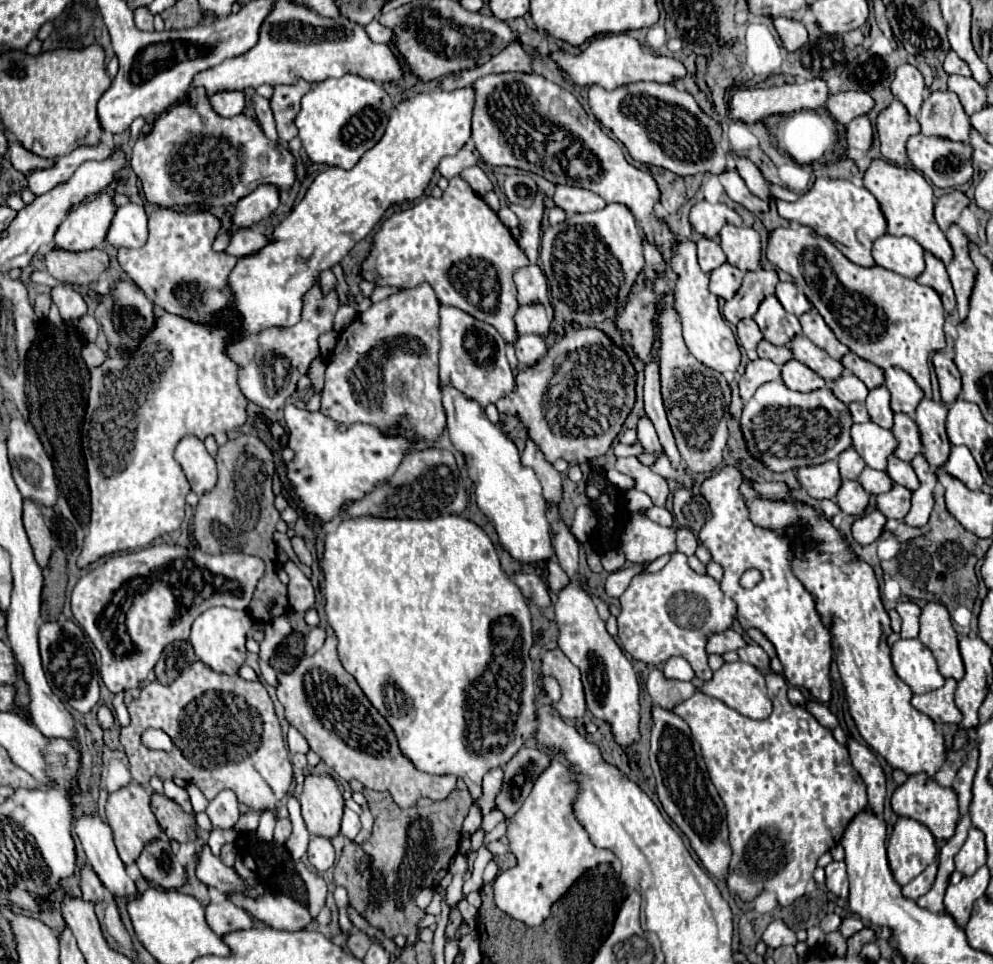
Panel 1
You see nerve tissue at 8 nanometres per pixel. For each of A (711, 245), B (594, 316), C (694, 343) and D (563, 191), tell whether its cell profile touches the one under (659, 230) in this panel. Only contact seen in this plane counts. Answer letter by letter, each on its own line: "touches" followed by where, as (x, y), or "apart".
A: apart
B: touches (632, 214)
C: touches (673, 253)
D: touches (584, 188)

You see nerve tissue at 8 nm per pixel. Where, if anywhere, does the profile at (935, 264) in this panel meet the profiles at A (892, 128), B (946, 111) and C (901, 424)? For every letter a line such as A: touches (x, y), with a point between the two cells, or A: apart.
A: apart
B: apart
C: apart

